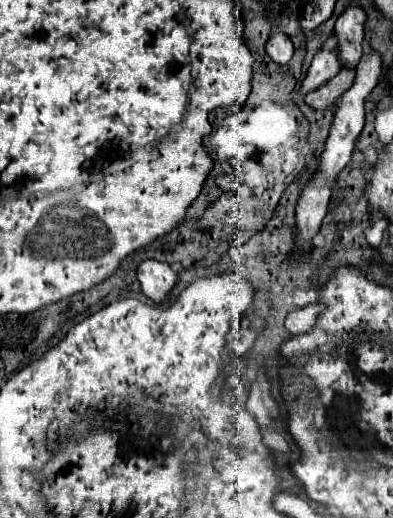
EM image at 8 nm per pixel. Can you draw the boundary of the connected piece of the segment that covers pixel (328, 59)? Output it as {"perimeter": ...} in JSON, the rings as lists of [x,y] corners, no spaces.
{"perimeter":[[[333,48],[333,50],[319,50],[315,54],[311,66],[309,66],[307,78],[303,80],[301,92],[307,94],[309,90],[319,88],[327,80],[331,80],[333,74],[337,74],[339,70],[341,70],[341,60],[337,60],[337,48]]]}

